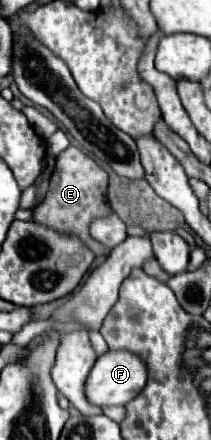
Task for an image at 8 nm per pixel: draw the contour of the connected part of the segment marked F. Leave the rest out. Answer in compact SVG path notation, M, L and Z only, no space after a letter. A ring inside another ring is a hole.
M108 349L104 355L96 359L96 365L90 371L90 379L86 381L86 395L90 397L90 403L98 407L126 405L142 391L142 387L146 387L146 379L148 379L148 367L142 361L142 357L124 349L122 351Z

